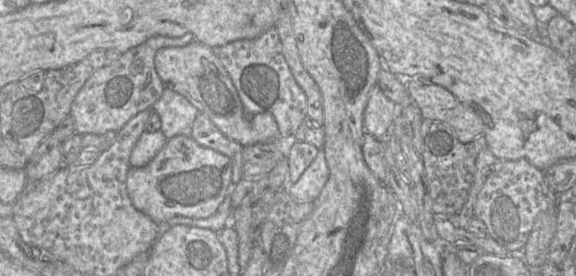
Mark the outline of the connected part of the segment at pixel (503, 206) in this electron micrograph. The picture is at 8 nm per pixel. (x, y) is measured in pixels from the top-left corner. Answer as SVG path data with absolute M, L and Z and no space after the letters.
M525 159L498 161L485 181L474 204L474 218L481 220L487 235L511 253L524 248L538 216L554 211L558 195L548 185L544 171Z

